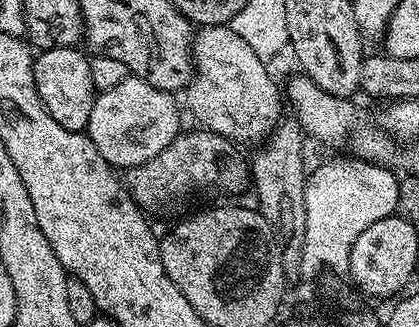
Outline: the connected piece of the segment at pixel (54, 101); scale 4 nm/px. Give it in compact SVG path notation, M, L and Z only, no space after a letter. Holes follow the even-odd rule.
M67 46L41 50L34 58L34 84L46 112L67 130L87 131L90 108L94 108L97 91L94 80L90 80L89 55L83 49ZM84 53L84 54L83 54Z

